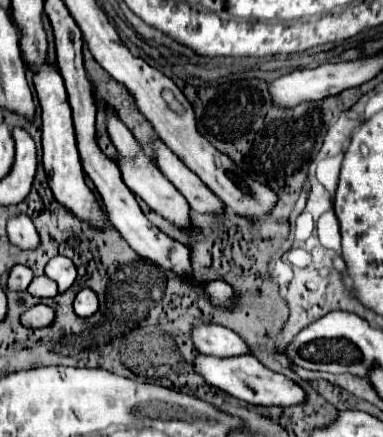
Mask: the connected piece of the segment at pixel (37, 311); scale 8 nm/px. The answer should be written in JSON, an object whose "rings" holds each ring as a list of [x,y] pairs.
{"rings":[[[35,305],[29,311],[21,315],[21,323],[29,329],[39,329],[39,327],[49,327],[55,321],[55,311],[47,305]]]}

